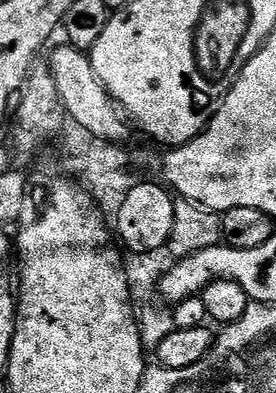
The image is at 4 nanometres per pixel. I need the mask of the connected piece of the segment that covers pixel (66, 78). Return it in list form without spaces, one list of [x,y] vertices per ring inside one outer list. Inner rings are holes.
[[[61,45],[53,49],[52,60],[46,63],[46,67],[52,73],[58,97],[67,111],[67,118],[78,121],[104,142],[123,144],[123,139],[128,135],[129,124],[116,100],[109,95],[108,90],[101,85],[100,78],[94,73],[91,58],[77,47]]]

